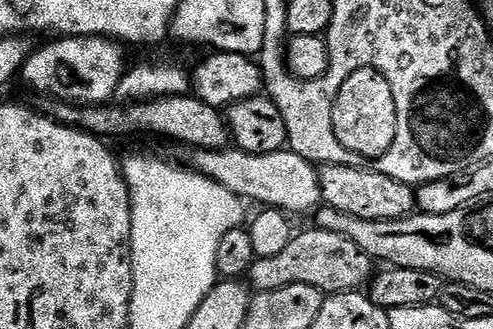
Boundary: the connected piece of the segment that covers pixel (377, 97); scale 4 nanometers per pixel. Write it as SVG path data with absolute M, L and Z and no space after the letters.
M362 67L346 78L336 95L331 118L340 144L362 158L366 156L375 160L381 157L397 137L397 106L393 90L376 68Z

